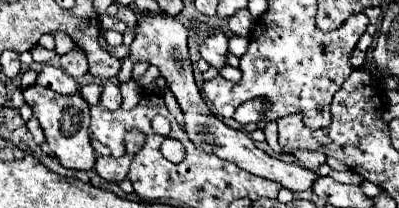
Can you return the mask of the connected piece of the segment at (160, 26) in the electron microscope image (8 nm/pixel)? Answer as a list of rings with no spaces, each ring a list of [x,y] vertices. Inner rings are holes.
[[[172,16],[138,18],[136,38],[130,44],[130,54],[122,60],[122,68],[118,72],[118,80],[120,82],[128,80],[132,76],[132,68],[134,68],[136,62],[148,62],[148,64],[158,66],[162,78],[166,80],[168,88],[172,90],[172,94],[176,96],[176,100],[178,100],[178,104],[180,104],[180,108],[184,112],[186,134],[190,136],[190,140],[194,144],[198,144],[206,152],[212,152],[212,154],[216,154],[216,156],[220,156],[224,160],[234,162],[236,166],[244,168],[244,170],[248,170],[248,172],[252,172],[256,176],[274,180],[274,182],[286,186],[292,192],[300,192],[300,190],[312,188],[314,180],[318,178],[312,170],[296,166],[296,164],[286,164],[286,162],[282,162],[278,158],[268,156],[264,150],[256,148],[256,144],[252,142],[252,138],[246,136],[244,130],[232,130],[232,128],[228,128],[220,118],[216,118],[210,112],[208,104],[200,96],[200,90],[198,90],[198,86],[194,82],[194,76],[192,76],[192,62],[190,62],[190,56],[188,56],[186,38],[188,38],[186,26],[182,22],[178,22],[176,18],[172,18]]]

